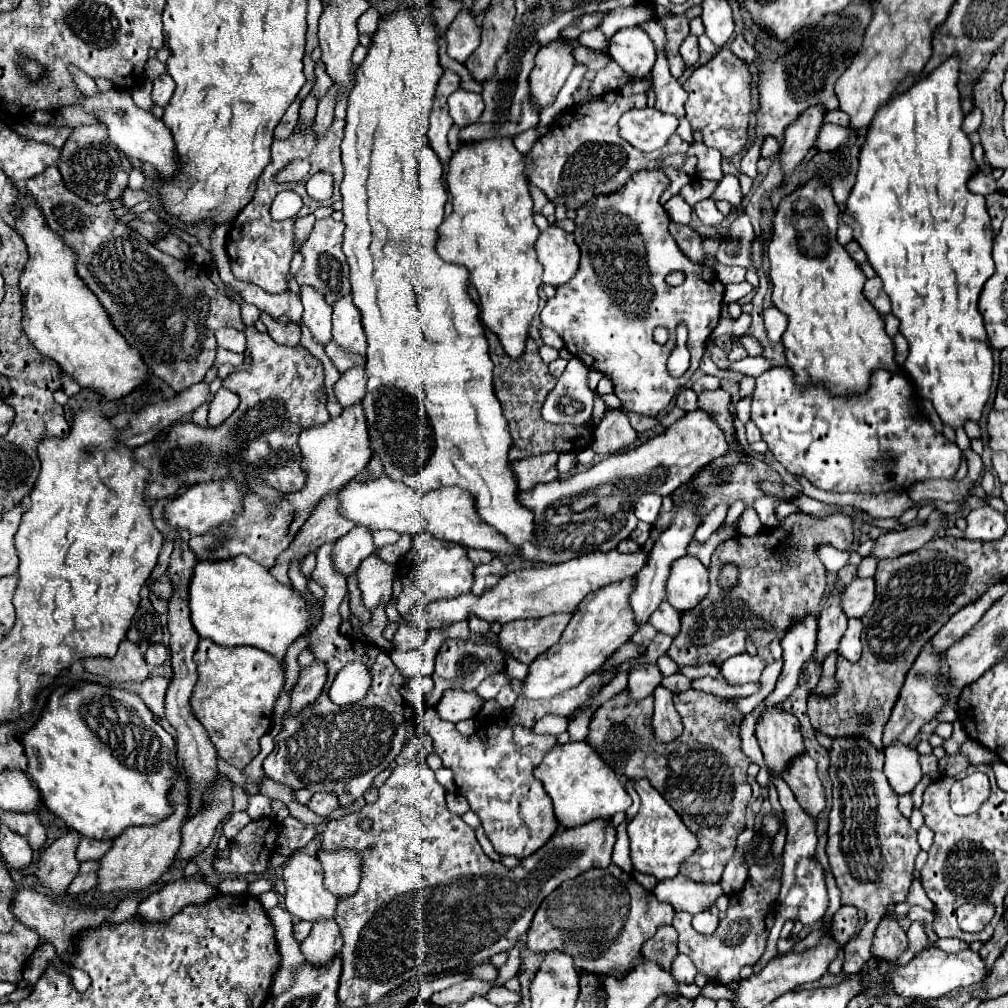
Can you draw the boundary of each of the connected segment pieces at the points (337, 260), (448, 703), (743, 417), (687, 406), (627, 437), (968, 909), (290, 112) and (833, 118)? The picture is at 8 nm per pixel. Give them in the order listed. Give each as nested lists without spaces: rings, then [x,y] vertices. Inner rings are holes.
[[[333,217],[327,219],[317,219],[315,227],[309,235],[309,239],[301,245],[301,253],[305,257],[305,267],[299,271],[297,281],[299,285],[313,285],[315,289],[323,291],[327,301],[333,305],[337,299],[341,299],[343,295],[351,293],[349,287],[349,263],[345,259],[345,253],[341,251],[341,243],[343,243],[343,221],[335,221]]]
[[[445,691],[435,711],[441,719],[459,723],[463,719],[473,719],[479,715],[483,707],[483,699],[475,691]]]
[[[747,397],[740,399],[736,405],[736,415],[739,420],[744,424],[744,426],[750,419],[751,402],[752,397]]]
[[[683,389],[683,391],[677,395],[675,405],[681,407],[683,411],[695,411],[695,409],[697,409],[697,393],[695,393],[693,389]]]
[[[607,409],[603,421],[595,427],[595,437],[591,449],[599,455],[611,455],[619,449],[629,447],[637,439],[629,417],[621,409]]]
[[[965,903],[963,907],[957,909],[957,917],[959,917],[959,927],[963,931],[981,931],[991,917],[995,915],[995,907],[989,903]]]
[[[296,97],[295,101],[293,101],[293,103],[289,106],[285,115],[275,128],[274,139],[286,139],[292,134],[299,119],[301,103],[302,101]]]
[[[837,109],[835,111],[826,112],[825,121],[827,121],[827,123],[837,123],[837,125],[847,127],[849,124],[849,117],[845,112]]]

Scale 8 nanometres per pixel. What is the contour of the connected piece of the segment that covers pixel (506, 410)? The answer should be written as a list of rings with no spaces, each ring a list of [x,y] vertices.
[[[483,325],[487,341],[489,341],[489,355],[491,361],[495,363],[493,371],[493,381],[495,381],[495,395],[501,401],[503,415],[509,423],[511,437],[513,437],[513,447],[509,449],[509,459],[525,459],[549,451],[559,451],[559,453],[579,453],[585,447],[589,447],[589,435],[593,431],[593,423],[589,421],[587,425],[573,427],[573,425],[551,425],[541,417],[541,407],[545,403],[545,397],[549,391],[555,387],[555,377],[549,373],[549,365],[541,359],[539,355],[539,345],[535,339],[527,339],[525,351],[519,359],[511,359],[505,355],[501,343],[493,333]]]

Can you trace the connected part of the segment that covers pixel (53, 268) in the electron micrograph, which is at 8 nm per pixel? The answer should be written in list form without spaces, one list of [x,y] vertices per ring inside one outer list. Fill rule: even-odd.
[[[35,203],[25,207],[25,215],[17,219],[15,229],[29,251],[29,261],[19,279],[23,293],[23,331],[29,341],[45,357],[57,361],[81,387],[91,387],[107,399],[121,399],[131,393],[145,381],[147,365],[139,351],[129,347],[123,335],[111,325],[99,299],[77,275],[77,255],[73,255],[73,249],[65,247],[65,241],[45,223]]]

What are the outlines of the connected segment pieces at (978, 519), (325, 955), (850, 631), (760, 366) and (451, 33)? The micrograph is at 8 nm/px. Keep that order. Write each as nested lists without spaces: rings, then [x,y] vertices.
[[[985,505],[985,507],[973,509],[967,515],[967,529],[963,531],[963,539],[993,541],[993,539],[999,539],[1005,533],[1005,529],[1007,529],[1005,517],[993,507]]]
[[[335,921],[313,923],[311,935],[301,943],[301,953],[313,967],[327,967],[341,955],[343,939]]]
[[[849,619],[849,627],[839,643],[839,653],[849,661],[857,661],[861,657],[861,649],[863,649],[861,631],[863,631],[861,619]]]
[[[747,356],[740,361],[731,363],[728,370],[738,371],[746,376],[753,376],[756,378],[771,368],[770,360],[763,357],[752,358]]]
[[[461,9],[451,27],[445,31],[447,41],[447,55],[459,63],[465,63],[465,59],[475,51],[475,47],[481,41],[481,27],[475,23],[475,17],[471,11]]]

